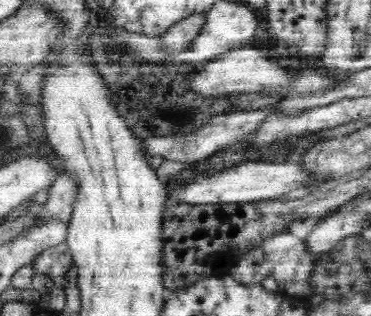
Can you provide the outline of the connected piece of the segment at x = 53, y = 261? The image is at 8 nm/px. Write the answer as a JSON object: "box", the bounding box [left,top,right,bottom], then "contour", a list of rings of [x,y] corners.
{"box":[33,241,74,288],"contour":[[[66,241],[55,245],[55,247],[45,248],[45,250],[34,260],[33,268],[41,274],[49,275],[53,278],[57,288],[66,285],[65,273],[74,265],[73,257],[69,252]]]}

